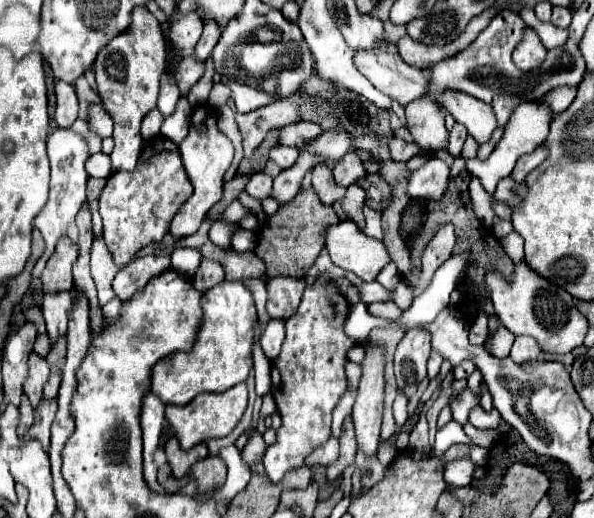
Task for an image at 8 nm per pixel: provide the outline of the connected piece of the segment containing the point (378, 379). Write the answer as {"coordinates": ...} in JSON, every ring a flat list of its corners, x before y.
{"coordinates":[[375,344,367,346,367,358,361,362,363,374,357,388,357,400,353,404,353,424,357,434,357,446,365,456,375,456,379,448,381,412,383,412,383,350]]}

